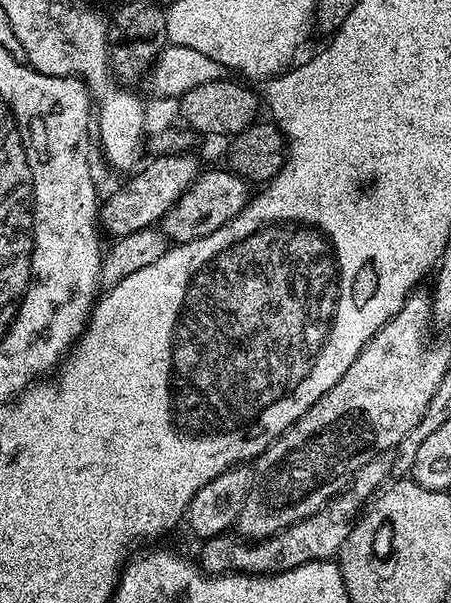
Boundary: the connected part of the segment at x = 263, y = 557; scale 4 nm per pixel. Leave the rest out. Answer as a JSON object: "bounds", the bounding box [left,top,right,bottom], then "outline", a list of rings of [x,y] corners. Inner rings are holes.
{"bounds":[198,427,429,575],"outline":[[[413,427],[406,431],[406,439],[402,439],[394,447],[382,451],[366,467],[362,467],[352,476],[348,486],[342,492],[330,498],[314,515],[294,523],[283,529],[281,533],[270,535],[261,541],[251,542],[239,535],[221,535],[209,537],[203,542],[198,556],[198,564],[205,573],[255,573],[267,575],[290,571],[294,567],[303,567],[311,561],[330,561],[339,554],[342,543],[346,543],[346,535],[356,525],[366,506],[383,490],[392,484],[407,478],[414,467],[414,458],[418,455],[418,447],[429,437],[424,429]]]}

